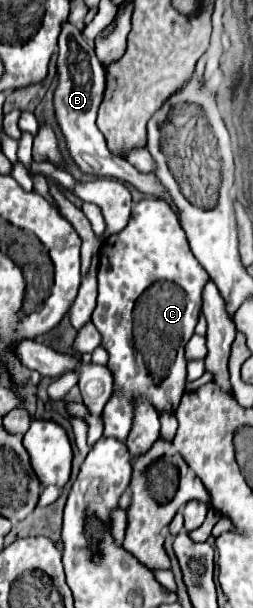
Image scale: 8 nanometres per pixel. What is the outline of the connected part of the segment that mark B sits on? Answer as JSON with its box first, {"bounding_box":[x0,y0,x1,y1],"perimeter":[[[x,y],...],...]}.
{"bounding_box":[54,22,180,216],"perimeter":[[[70,22],[62,24],[62,32],[58,36],[58,86],[54,90],[54,114],[58,128],[66,140],[66,148],[78,166],[82,174],[92,174],[92,176],[110,176],[118,178],[122,182],[130,182],[136,186],[140,192],[162,198],[168,202],[168,206],[174,210],[176,216],[180,216],[174,200],[166,192],[166,188],[160,184],[160,180],[154,174],[142,174],[138,172],[132,164],[126,160],[112,156],[110,150],[106,148],[106,140],[102,140],[102,132],[96,128],[96,112],[104,96],[104,86],[106,86],[106,70],[98,62],[94,48],[88,44],[84,34],[74,28]]]}

